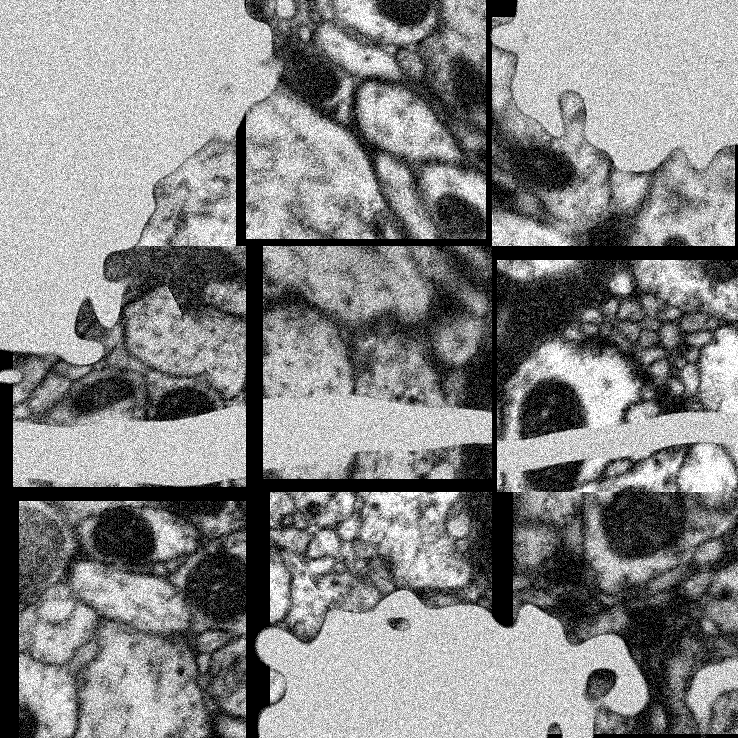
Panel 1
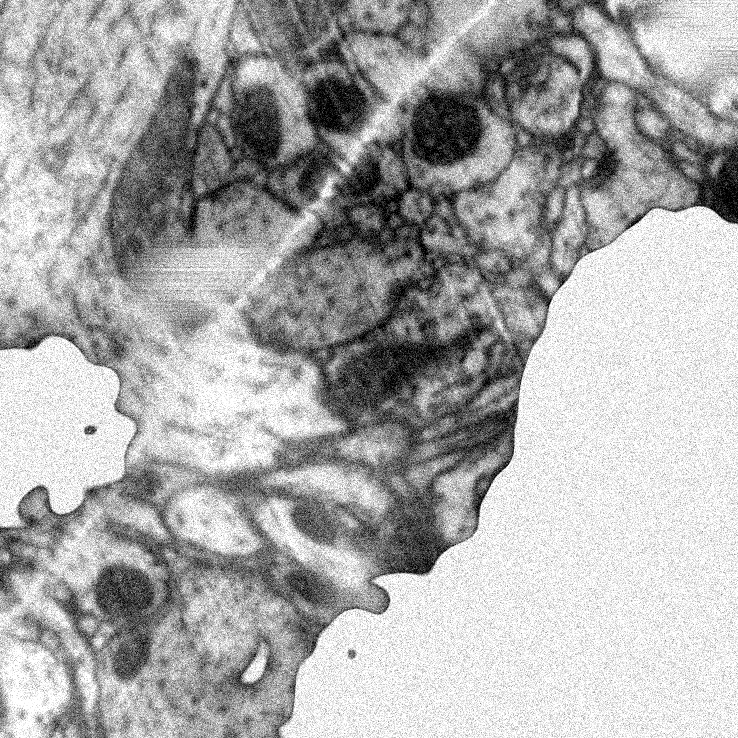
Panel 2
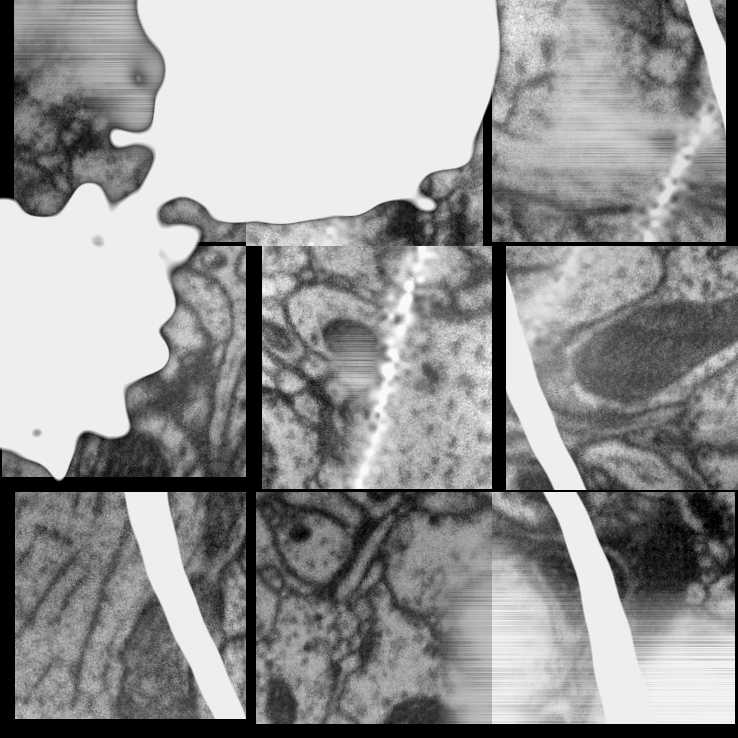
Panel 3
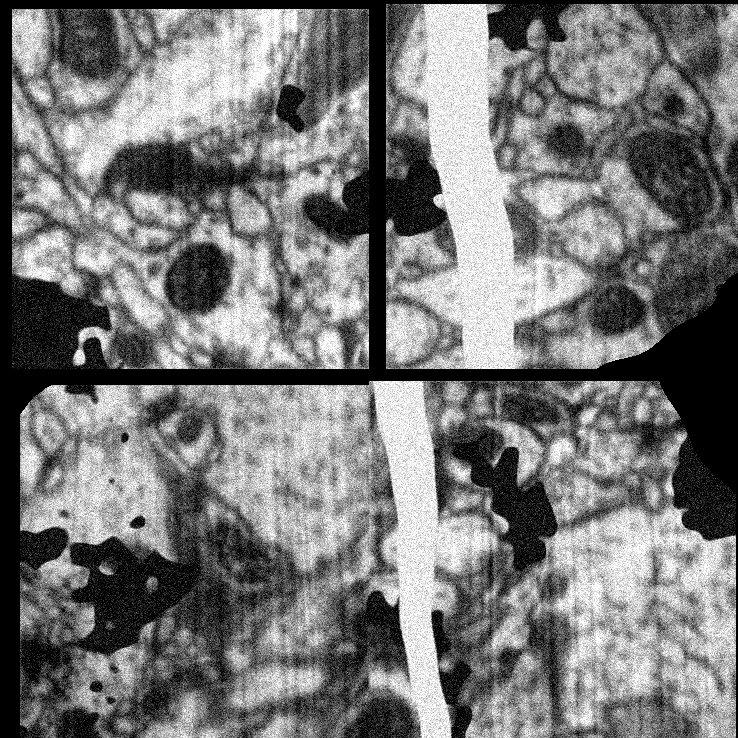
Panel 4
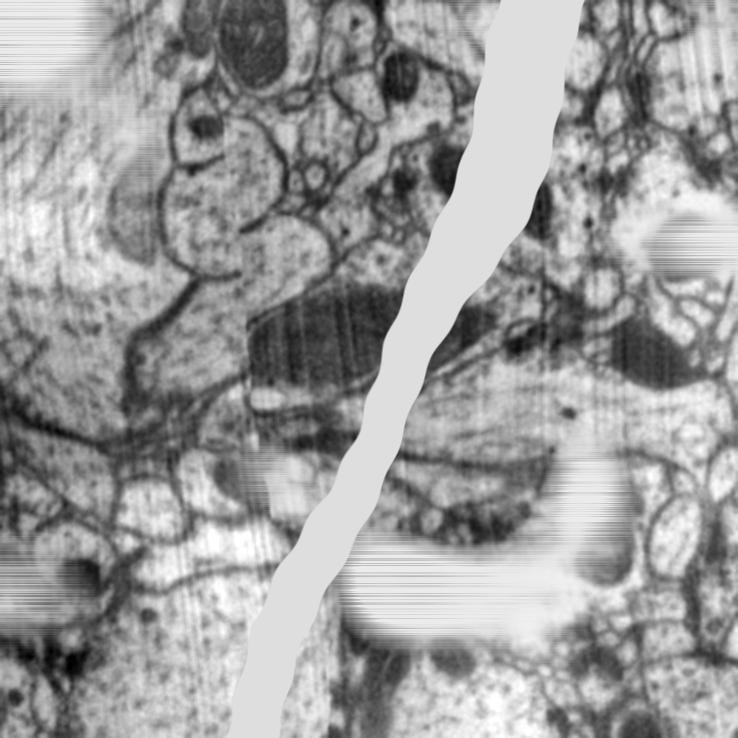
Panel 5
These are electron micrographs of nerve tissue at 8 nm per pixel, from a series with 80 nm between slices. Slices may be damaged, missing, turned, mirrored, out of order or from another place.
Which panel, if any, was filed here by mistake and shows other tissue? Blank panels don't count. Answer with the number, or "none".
none

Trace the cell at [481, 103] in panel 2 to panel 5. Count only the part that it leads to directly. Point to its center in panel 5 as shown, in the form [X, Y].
[420, 103]

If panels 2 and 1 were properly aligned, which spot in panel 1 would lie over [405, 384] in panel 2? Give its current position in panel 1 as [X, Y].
[416, 373]

